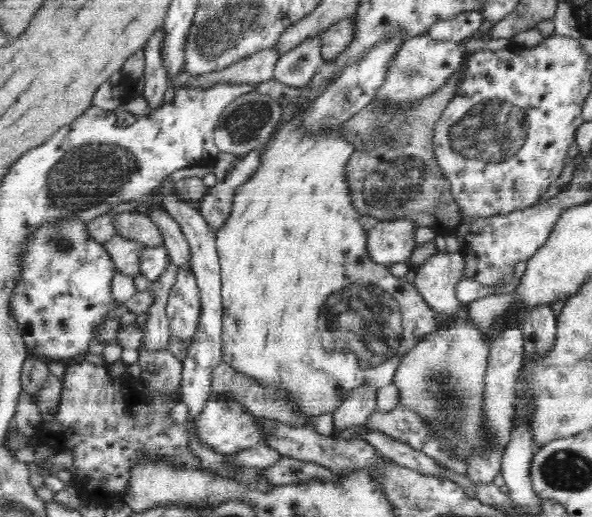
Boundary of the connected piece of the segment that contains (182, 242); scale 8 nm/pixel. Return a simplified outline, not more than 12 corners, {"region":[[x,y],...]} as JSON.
{"region":[[161,208],[147,212],[158,226],[171,262],[190,265],[190,246],[180,224]]}

